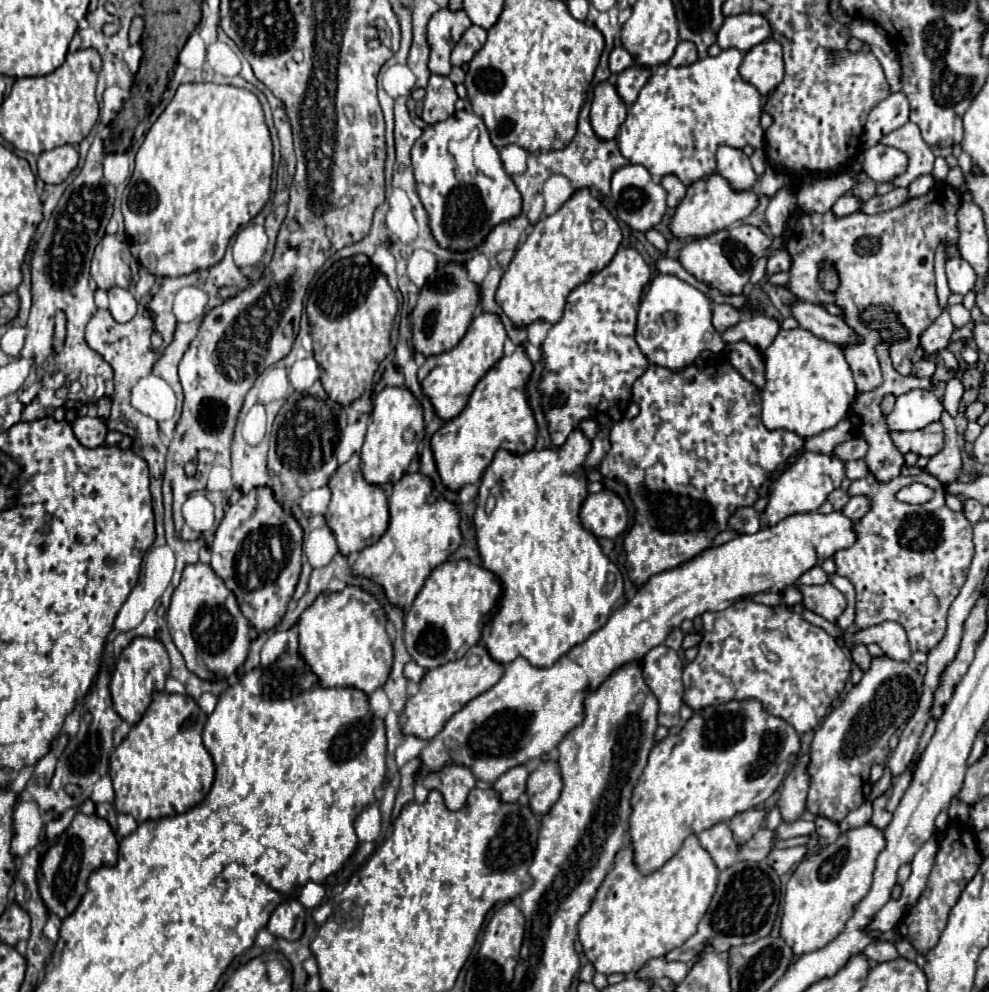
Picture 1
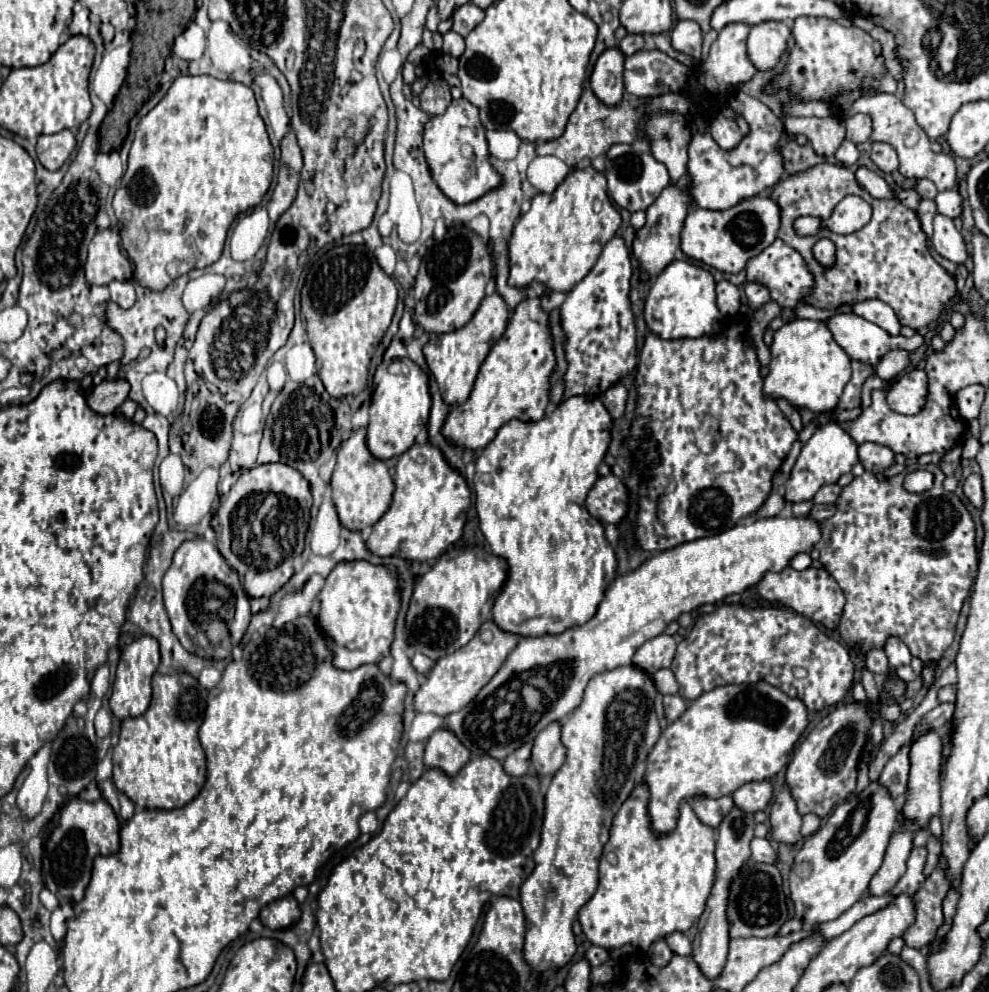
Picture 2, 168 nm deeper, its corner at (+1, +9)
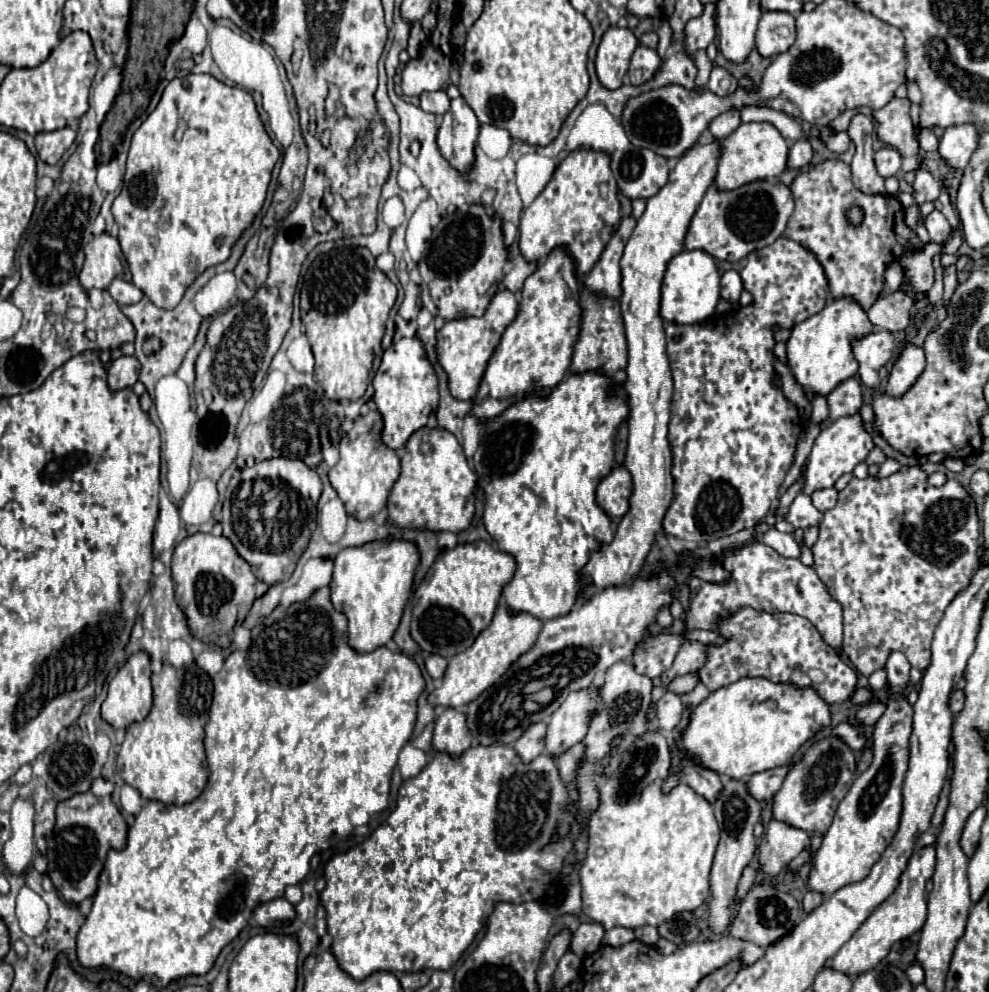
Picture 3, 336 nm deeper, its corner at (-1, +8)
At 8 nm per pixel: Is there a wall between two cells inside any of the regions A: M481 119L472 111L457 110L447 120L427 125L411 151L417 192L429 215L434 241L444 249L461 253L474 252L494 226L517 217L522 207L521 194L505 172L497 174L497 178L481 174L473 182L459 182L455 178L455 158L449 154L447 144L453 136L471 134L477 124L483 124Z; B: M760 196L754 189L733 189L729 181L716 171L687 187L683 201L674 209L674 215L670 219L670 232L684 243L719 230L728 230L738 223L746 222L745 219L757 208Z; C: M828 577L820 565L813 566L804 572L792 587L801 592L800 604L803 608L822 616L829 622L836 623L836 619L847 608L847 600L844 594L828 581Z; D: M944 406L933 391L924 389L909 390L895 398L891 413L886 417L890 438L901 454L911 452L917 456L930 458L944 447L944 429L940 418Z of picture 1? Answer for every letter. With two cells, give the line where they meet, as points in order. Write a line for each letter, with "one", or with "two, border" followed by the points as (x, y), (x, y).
A: one
B: one
C: two, border (828, 581), (820, 584), (798, 582)
D: two, border (939, 421), (931, 421), (919, 429), (892, 429), (890, 431)

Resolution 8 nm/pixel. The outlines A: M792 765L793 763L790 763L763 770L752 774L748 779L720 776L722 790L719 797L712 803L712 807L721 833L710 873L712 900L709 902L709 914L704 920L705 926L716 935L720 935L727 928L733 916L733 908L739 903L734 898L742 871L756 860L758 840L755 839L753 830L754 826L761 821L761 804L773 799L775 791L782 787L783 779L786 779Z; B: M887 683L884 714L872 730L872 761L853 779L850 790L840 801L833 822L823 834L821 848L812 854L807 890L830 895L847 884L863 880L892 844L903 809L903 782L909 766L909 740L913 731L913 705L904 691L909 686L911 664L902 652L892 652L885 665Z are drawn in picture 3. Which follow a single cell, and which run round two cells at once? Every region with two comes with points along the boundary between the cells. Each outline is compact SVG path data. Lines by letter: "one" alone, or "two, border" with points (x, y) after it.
A: two, border (747, 779), (747, 790), (762, 802)
B: one

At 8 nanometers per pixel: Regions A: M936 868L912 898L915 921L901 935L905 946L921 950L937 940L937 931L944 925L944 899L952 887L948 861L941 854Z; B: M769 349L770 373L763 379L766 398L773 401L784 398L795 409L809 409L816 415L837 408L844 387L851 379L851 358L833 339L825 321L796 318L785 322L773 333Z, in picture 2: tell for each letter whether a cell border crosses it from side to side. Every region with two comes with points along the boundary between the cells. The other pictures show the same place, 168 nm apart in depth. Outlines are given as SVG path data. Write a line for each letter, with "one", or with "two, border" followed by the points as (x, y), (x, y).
A: one
B: one

